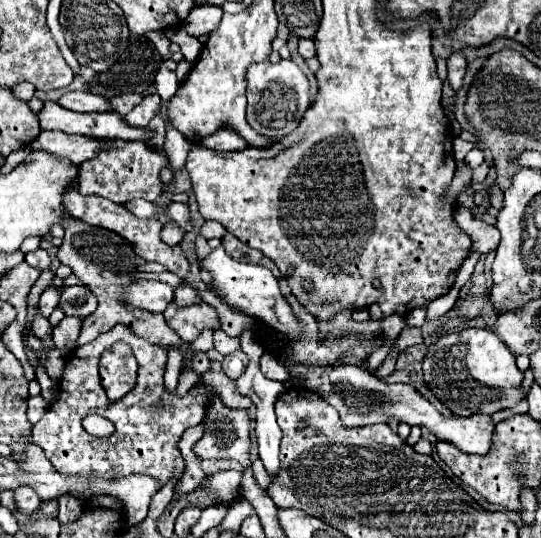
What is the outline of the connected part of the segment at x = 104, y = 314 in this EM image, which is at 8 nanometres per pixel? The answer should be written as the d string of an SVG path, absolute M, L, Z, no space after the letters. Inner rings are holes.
M63 215L61 217L61 227L65 229L65 237L63 237L63 243L59 247L59 261L67 267L73 269L73 273L79 277L81 283L85 283L93 293L95 297L99 299L99 307L95 309L95 313L91 313L89 317L83 319L83 325L81 325L81 333L79 333L79 339L77 343L79 345L85 345L89 341L93 341L95 337L99 337L101 333L109 331L113 325L117 323L123 323L127 325L135 335L143 337L145 341L157 345L157 347L163 347L165 351L169 351L169 345L179 349L183 353L183 357L189 355L189 343L185 343L177 331L169 329L169 325L165 323L165 317L161 313L153 315L149 311L139 311L137 307L125 303L123 295L125 291L129 289L129 285L133 285L135 275L137 275L137 255L133 251L133 245L123 239L121 235L117 235L115 231L109 231L101 227L93 227L85 221L79 221L75 217L69 217L69 215Z

